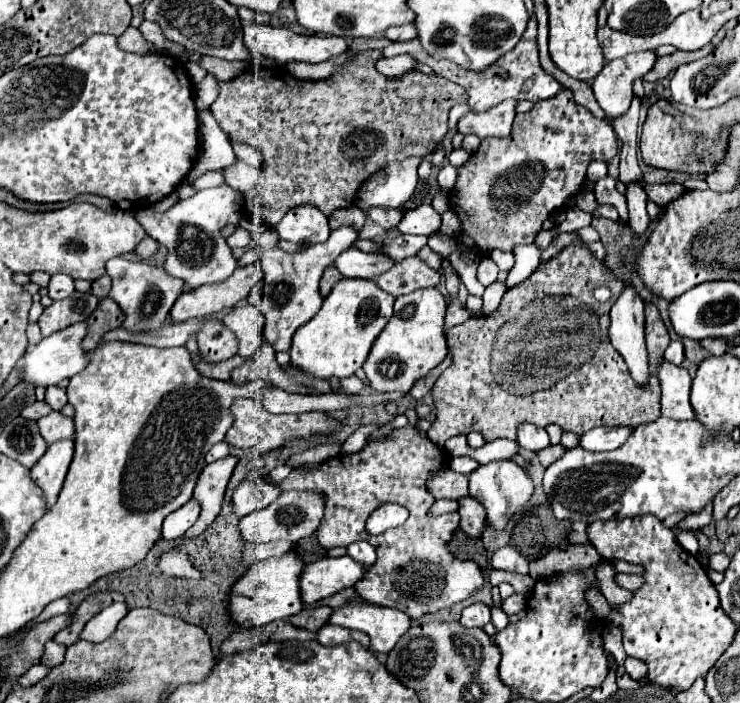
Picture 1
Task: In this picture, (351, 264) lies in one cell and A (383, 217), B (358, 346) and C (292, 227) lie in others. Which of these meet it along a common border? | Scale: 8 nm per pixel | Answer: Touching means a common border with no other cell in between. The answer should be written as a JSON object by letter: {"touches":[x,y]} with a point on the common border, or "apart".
{"A":"apart","B":{"touches":[358,277]},"C":"apart"}

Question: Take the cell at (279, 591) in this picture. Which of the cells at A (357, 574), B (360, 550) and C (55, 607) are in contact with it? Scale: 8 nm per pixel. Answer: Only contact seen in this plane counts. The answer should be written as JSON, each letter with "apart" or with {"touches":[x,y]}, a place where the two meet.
{"A":{"touches":[299,585]},"B":"apart","C":"apart"}

